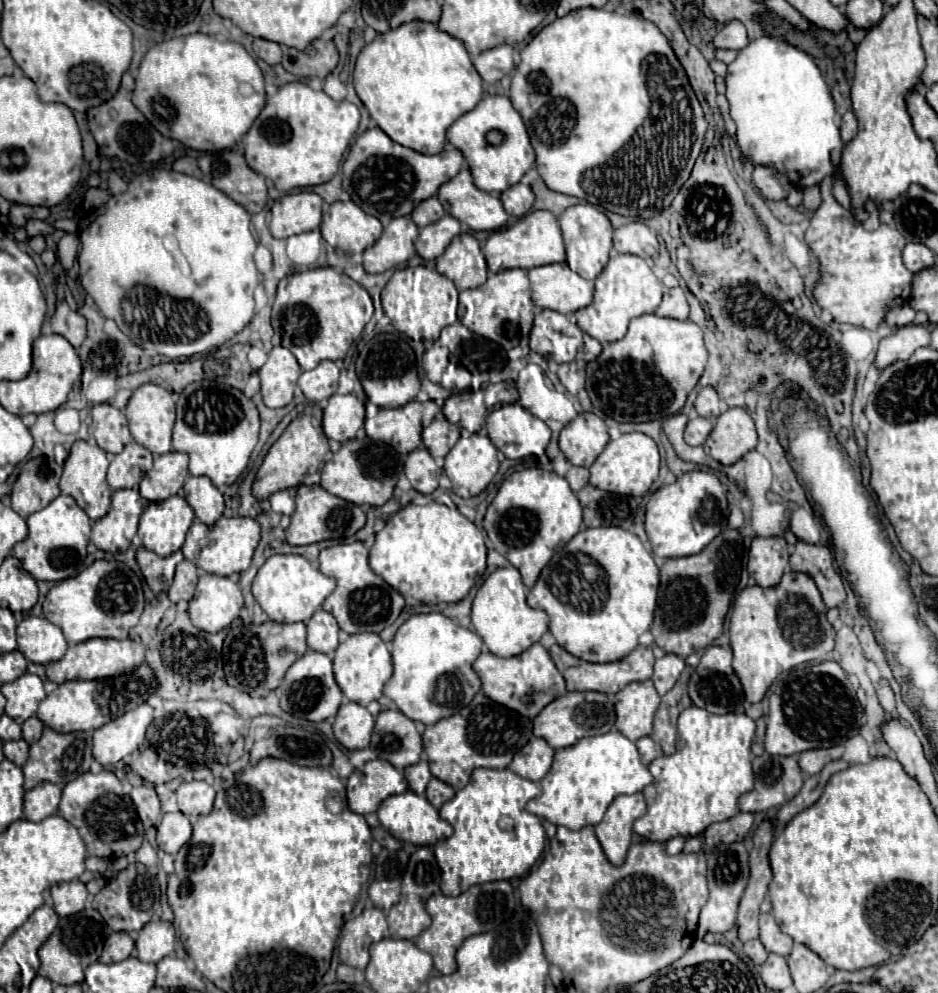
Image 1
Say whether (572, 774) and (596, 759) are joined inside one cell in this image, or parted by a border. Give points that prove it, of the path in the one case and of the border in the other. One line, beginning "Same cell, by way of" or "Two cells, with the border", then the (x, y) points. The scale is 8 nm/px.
Same cell, by way of (571, 770), (587, 770)

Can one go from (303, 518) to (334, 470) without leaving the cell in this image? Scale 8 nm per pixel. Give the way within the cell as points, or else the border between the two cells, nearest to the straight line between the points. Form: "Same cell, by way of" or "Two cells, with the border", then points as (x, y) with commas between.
Two cells, with the border (320, 484), (327, 492), (361, 507)

